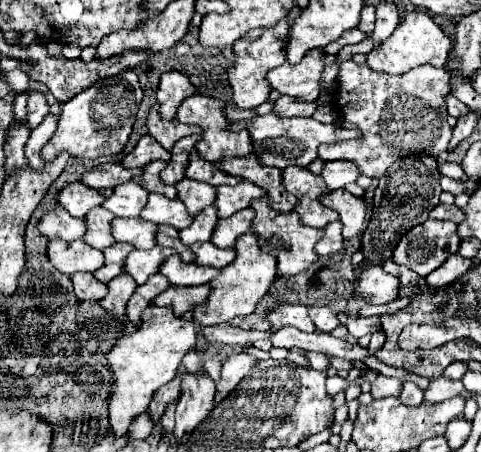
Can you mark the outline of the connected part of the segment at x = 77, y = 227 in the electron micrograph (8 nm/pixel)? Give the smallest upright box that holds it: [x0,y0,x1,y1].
[38,206,86,242]

